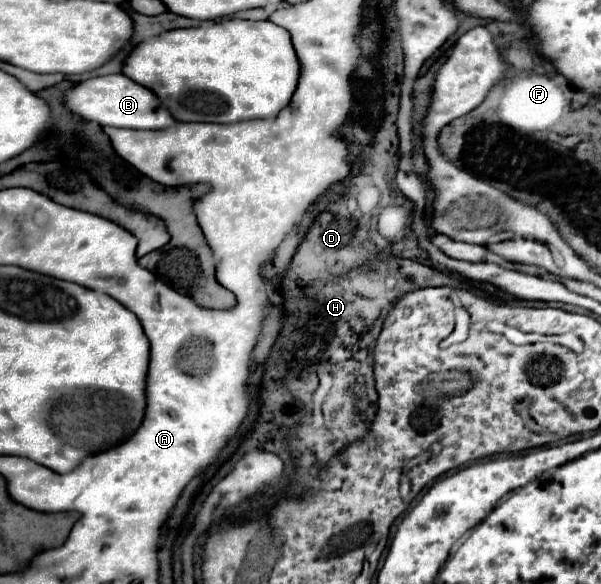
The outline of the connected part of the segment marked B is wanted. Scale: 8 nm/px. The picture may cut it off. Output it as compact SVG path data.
M103 75L81 81L77 87L67 91L65 95L67 107L81 115L83 119L97 121L99 125L121 127L121 129L147 129L147 131L161 131L173 127L175 117L159 103L159 99L151 93L151 89L131 81L125 75Z

